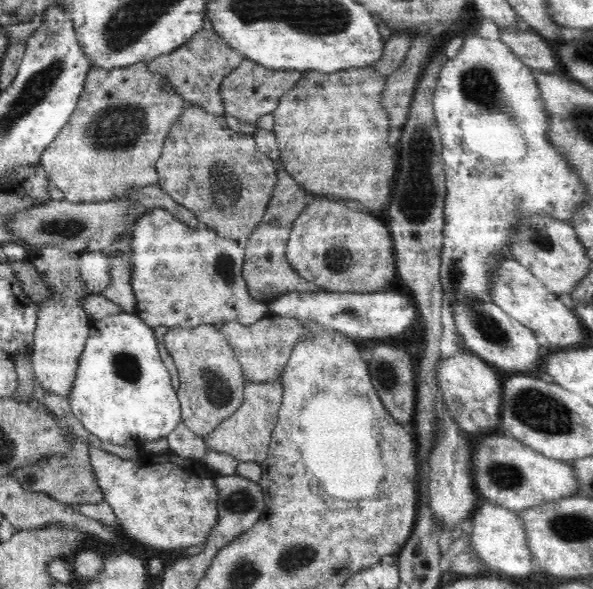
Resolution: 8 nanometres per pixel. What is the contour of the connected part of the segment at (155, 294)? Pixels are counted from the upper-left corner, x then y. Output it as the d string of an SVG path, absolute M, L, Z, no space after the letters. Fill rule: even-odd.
M164 208L146 211L133 227L132 244L132 291L136 295L136 315L146 325L196 328L203 324L221 326L227 322L239 322L244 326L256 324L271 314L269 304L255 300L248 291L248 285L242 275L244 250L234 239L220 237L208 227L188 231L182 222Z

